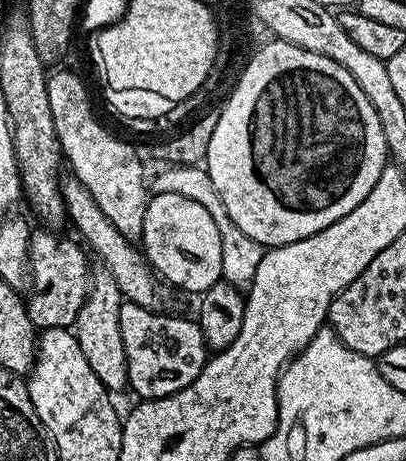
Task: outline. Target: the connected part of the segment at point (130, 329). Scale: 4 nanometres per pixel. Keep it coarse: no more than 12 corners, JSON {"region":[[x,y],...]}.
{"region":[[121,305],[127,386],[185,389],[207,364],[198,322]]}

